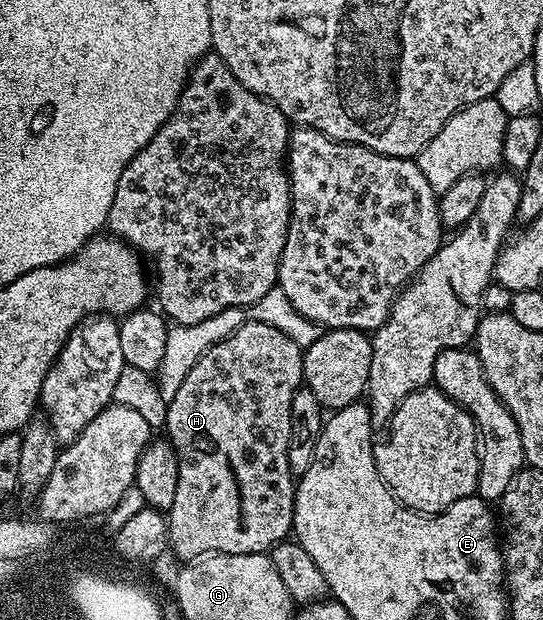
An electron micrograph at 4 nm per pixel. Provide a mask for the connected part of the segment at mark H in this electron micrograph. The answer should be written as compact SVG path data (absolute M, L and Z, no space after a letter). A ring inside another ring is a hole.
M253 321L241 325L225 341L213 345L189 369L189 377L181 384L181 389L169 400L167 405L167 422L165 435L171 448L177 453L179 476L177 477L177 497L173 497L173 505L167 515L167 541L170 550L176 551L183 561L198 559L208 553L217 555L262 555L270 552L272 547L284 542L292 534L295 526L295 488L296 476L291 473L289 465L289 409L293 405L293 393L299 390L303 383L303 352L281 329L273 329L273 325L265 325L261 321Z

